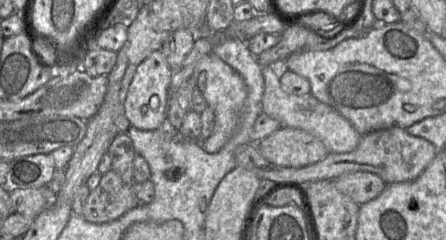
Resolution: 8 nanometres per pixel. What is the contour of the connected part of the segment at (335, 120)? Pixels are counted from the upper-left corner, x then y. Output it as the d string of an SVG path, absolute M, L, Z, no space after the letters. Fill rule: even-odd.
M262 66L264 93L262 96L262 113L279 121L282 127L304 130L326 145L330 153L349 153L358 145L361 135L352 124L331 106L322 103L312 94L293 95L285 92L280 83L281 67Z

